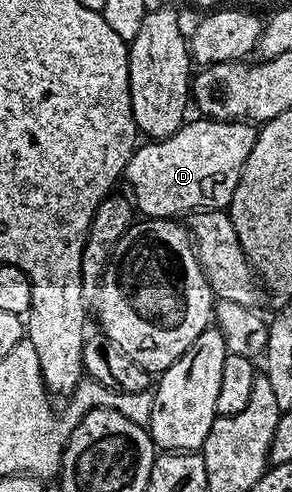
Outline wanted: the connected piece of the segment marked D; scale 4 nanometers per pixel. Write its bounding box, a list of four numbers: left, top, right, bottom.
[122,116,257,219]

